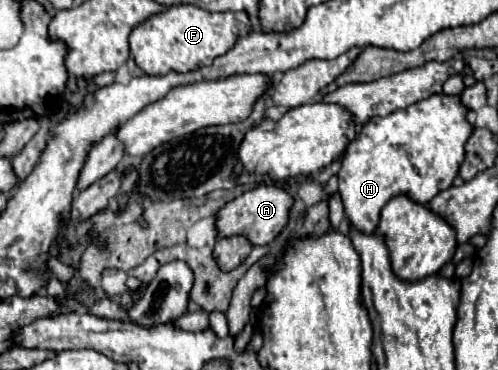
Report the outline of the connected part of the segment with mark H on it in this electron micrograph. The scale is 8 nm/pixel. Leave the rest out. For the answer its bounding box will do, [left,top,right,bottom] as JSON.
[338,95,472,233]

